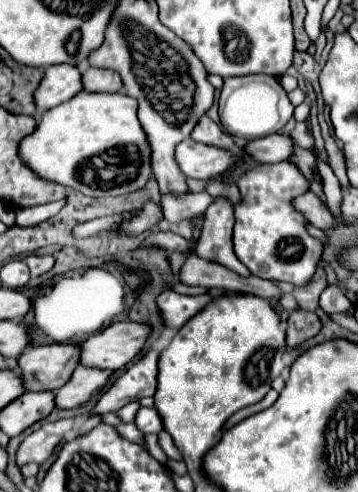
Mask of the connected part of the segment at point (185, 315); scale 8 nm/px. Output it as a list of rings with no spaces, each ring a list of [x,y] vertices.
[[[164,290],[158,298],[158,310],[162,324],[166,328],[178,328],[184,326],[194,314],[198,314],[210,300],[214,298],[214,292],[198,294],[198,296],[184,296],[174,290]]]

